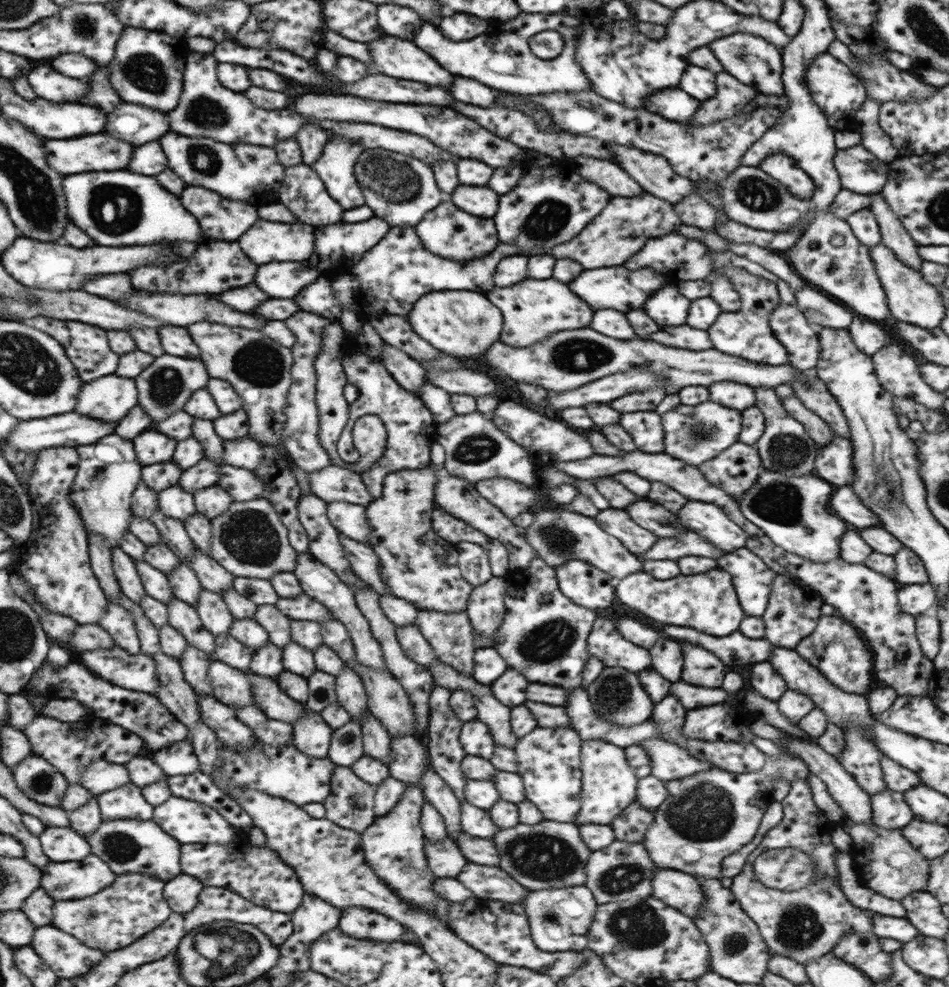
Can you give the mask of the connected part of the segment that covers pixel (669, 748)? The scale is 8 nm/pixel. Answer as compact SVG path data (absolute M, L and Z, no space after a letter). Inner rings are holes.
M656 737L643 740L639 745L647 750L650 757L650 775L664 782L686 778L700 771L718 767L713 766L711 762L698 760L677 744Z

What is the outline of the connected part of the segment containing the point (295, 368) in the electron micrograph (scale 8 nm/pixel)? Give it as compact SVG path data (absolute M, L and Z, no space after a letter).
M298 312L286 320L286 326L294 333L296 342L290 347L293 356L291 368L292 384L289 386L285 415L286 426L281 437L286 446L286 451L297 467L304 472L321 471L329 466L331 458L318 442L319 416L316 402L317 374L313 365L318 353L321 351L322 333L326 324L333 322L332 319L310 314L310 312Z

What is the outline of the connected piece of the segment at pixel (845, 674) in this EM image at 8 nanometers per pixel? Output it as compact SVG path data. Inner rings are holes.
M821 616L814 632L803 639L795 651L814 666L830 683L854 695L867 696L875 686L873 658L860 632L841 616Z

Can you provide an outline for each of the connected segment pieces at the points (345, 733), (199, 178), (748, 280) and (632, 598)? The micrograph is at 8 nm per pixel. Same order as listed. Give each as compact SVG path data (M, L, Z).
M352 720L331 736L327 757L335 764L350 767L365 754L361 724Z
M172 131L162 136L160 146L168 156L170 168L190 186L210 188L214 192L222 192L222 197L230 196L232 200L242 200L250 205L257 205L263 196L269 198L269 203L280 203L279 194L285 178L285 166L280 164L274 147L228 144L206 138L180 136Z
M730 265L723 270L723 275L740 295L742 306L736 312L721 312L718 322L708 329L712 346L727 355L740 356L753 363L780 366L789 364L789 354L770 328L770 314L779 306L779 290L770 280L756 276L746 269Z
M713 568L695 575L682 572L672 580L654 580L651 574L642 570L615 582L618 600L623 605L634 608L648 618L665 625L694 628L712 636L728 636L738 630L744 611L736 598L732 577L720 568Z

